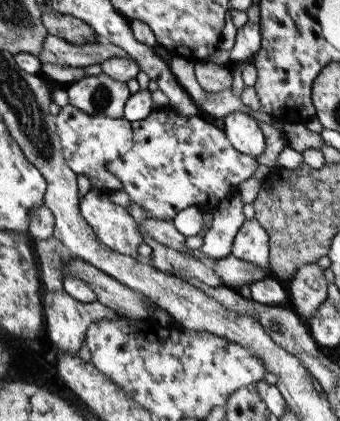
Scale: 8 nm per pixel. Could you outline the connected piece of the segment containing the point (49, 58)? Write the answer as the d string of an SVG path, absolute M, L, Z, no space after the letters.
M45 35L42 46L38 54L38 59L45 64L61 64L61 66L73 66L73 68L85 68L91 64L100 64L111 57L127 57L133 60L132 56L118 46L111 43L87 43L77 46L71 44L63 38Z

